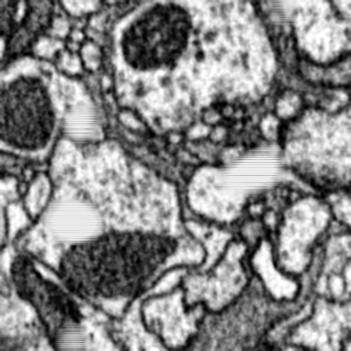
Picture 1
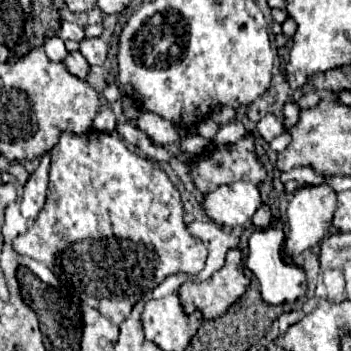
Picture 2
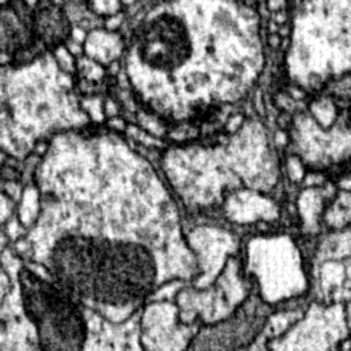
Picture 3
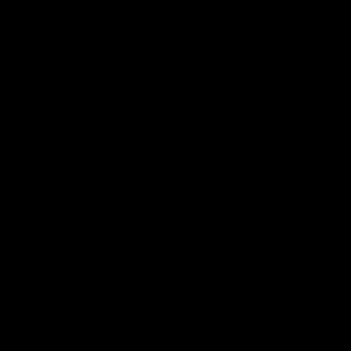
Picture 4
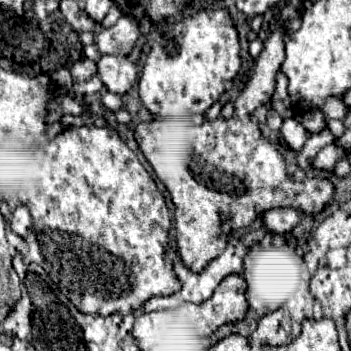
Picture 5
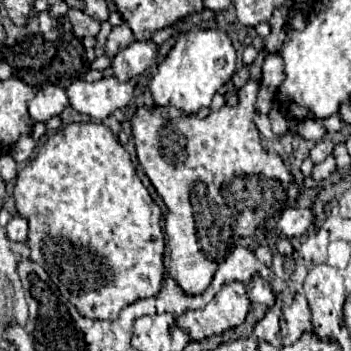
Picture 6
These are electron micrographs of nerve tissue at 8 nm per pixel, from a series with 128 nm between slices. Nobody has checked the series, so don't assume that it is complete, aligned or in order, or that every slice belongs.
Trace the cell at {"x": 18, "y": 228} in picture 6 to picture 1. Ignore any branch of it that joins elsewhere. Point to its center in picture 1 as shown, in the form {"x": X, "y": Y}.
{"x": 36, "y": 200}

